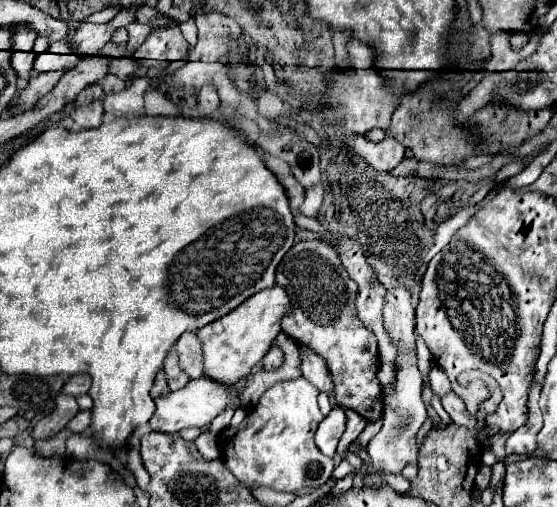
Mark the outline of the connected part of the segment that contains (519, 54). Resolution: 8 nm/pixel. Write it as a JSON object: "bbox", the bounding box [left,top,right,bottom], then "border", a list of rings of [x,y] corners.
{"bbox":[486,31,540,71],"border":[[[502,31],[502,33],[492,35],[492,59],[486,63],[486,69],[488,71],[508,71],[508,69],[514,69],[518,61],[527,59],[536,51],[536,43],[538,41],[540,41],[540,37],[536,35],[520,51],[514,51],[510,47],[508,33]]]}

